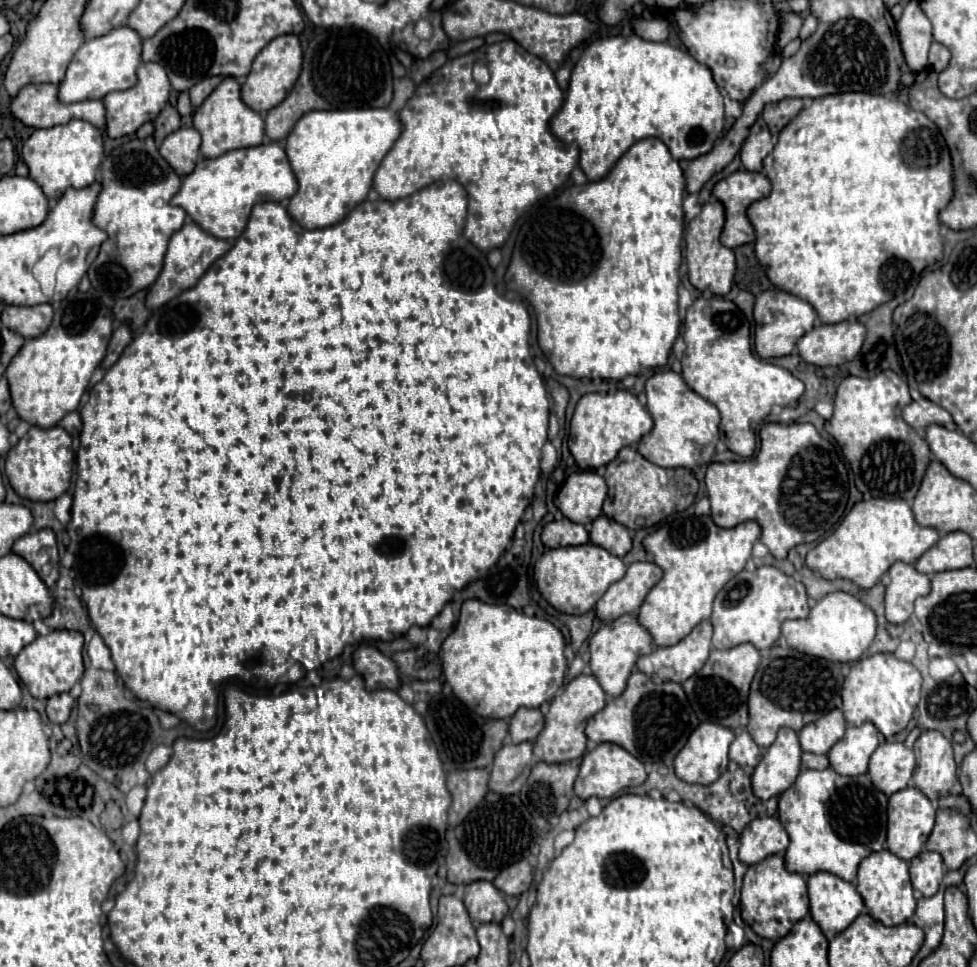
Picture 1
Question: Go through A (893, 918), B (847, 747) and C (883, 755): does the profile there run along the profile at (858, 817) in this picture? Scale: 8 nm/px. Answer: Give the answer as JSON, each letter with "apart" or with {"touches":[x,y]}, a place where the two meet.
{"A":{"touches":[862,860]},"B":{"touches":[846,775]},"C":{"touches":[876,787]}}

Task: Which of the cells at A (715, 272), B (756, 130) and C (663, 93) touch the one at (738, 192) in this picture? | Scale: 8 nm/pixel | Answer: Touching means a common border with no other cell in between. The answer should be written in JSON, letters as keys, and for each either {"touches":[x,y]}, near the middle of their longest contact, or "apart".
{"A":{"touches":[723,225]},"B":{"touches":[752,170]},"C":"apart"}

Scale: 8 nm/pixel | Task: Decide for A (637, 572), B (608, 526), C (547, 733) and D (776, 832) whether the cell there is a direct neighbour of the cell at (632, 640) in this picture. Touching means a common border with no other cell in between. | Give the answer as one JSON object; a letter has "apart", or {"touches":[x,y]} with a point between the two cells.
{"A":{"touches":[618,617]},"B":"apart","C":{"touches":[598,683]},"D":"apart"}

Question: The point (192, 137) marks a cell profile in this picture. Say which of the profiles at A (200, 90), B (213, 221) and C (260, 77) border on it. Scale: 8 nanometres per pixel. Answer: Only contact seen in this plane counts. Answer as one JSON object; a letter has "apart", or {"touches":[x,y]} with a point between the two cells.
{"A":"apart","B":{"touches":[194,167]},"C":"apart"}

